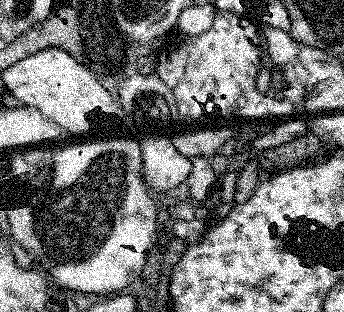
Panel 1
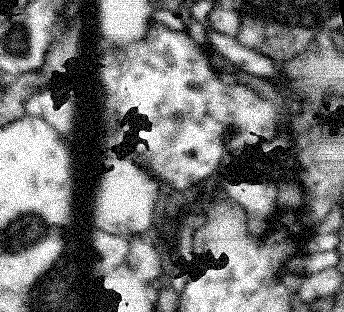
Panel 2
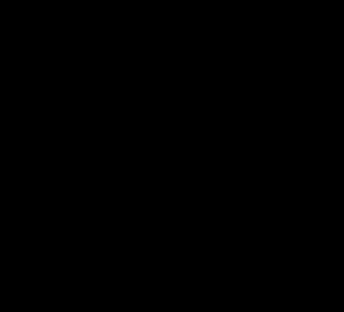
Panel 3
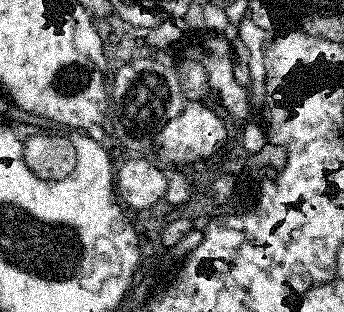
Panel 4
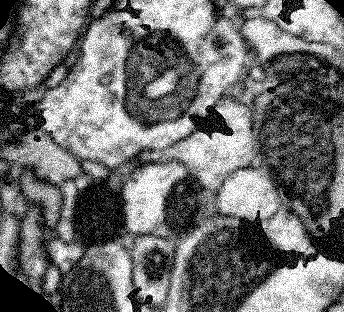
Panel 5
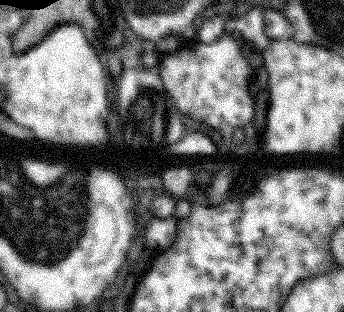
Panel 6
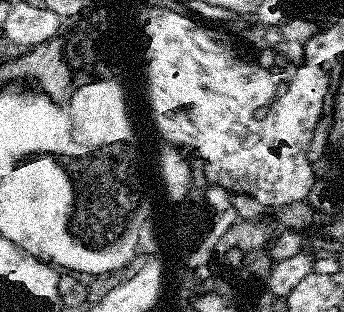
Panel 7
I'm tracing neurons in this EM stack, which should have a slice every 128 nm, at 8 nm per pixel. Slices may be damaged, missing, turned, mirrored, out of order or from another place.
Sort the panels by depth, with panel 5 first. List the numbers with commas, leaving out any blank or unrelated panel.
5, 7, 2, 1, 6, 4

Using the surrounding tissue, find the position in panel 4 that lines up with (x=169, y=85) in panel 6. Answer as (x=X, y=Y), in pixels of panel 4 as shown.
(x=168, y=66)

